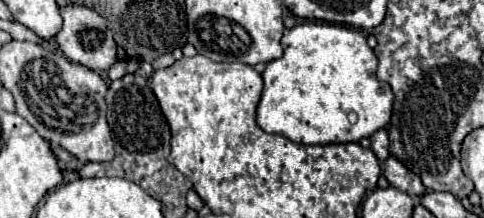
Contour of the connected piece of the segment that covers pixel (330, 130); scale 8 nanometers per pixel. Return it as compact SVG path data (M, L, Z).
M306 21L288 31L282 37L284 55L266 63L262 73L264 89L256 111L258 125L268 133L280 133L292 141L306 145L326 143L358 143L362 137L370 137L374 131L388 125L392 115L394 95L390 87L376 79L378 59L368 47L366 35L352 27Z

